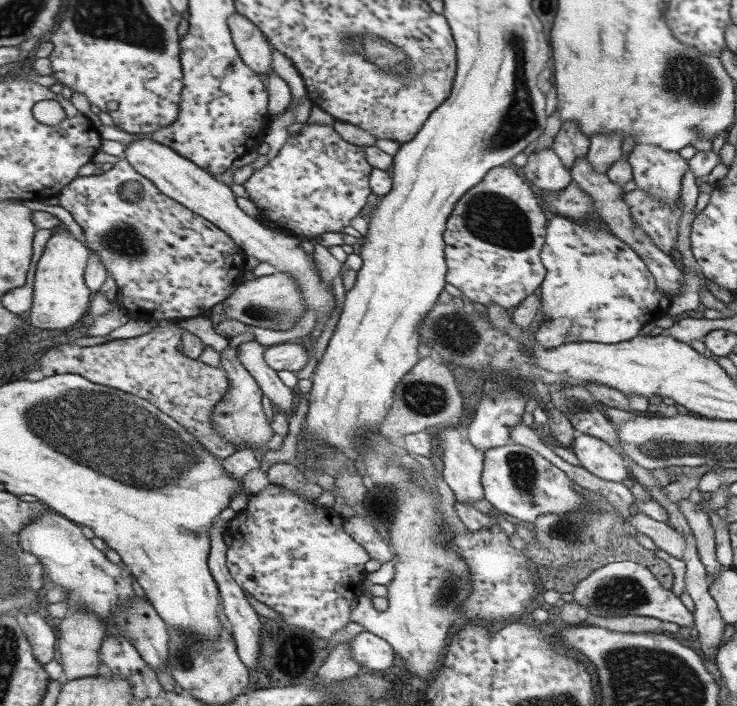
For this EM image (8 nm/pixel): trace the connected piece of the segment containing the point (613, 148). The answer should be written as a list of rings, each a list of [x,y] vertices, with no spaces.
[[[620,133],[597,134],[589,139],[586,162],[590,162],[593,171],[606,173],[614,162],[621,161],[623,136]]]

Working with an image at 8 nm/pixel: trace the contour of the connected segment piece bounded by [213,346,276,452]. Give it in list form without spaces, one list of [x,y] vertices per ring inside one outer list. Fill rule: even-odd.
[[[228,347],[221,352],[221,362],[228,370],[231,376],[232,387],[224,398],[224,402],[218,403],[215,410],[214,420],[219,433],[235,444],[237,448],[249,446],[251,449],[260,449],[263,452],[268,450],[267,444],[272,440],[276,431],[273,426],[268,424],[264,408],[262,408],[262,389],[258,386],[257,380],[250,376],[250,371],[246,368],[244,362],[241,361],[241,351],[239,347]]]

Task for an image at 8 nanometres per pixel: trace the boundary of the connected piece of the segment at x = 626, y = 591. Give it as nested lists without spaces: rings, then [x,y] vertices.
[[[618,558],[614,563],[594,570],[576,584],[572,593],[575,602],[594,616],[650,616],[664,622],[674,622],[680,627],[695,628],[693,613],[680,597],[664,588],[658,579],[654,579],[654,574],[646,566],[627,558]]]

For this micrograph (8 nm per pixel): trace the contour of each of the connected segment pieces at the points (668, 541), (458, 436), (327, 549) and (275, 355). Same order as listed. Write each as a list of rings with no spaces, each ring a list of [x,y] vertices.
[[[637,513],[634,517],[627,518],[627,521],[638,532],[650,537],[660,550],[668,552],[668,554],[671,554],[678,560],[684,559],[687,547],[686,540],[669,524],[653,520],[653,518],[642,513]]]
[[[444,428],[437,433],[438,438],[440,438],[442,462],[444,463],[442,478],[451,488],[453,495],[456,496],[456,503],[472,506],[474,502],[485,498],[484,484],[481,482],[481,478],[484,476],[485,453],[470,444],[465,430],[460,432],[456,428]]]
[[[269,484],[262,491],[254,496],[249,496],[248,507],[246,510],[237,514],[232,520],[227,534],[234,536],[234,544],[229,547],[229,566],[233,571],[233,575],[237,581],[248,591],[249,595],[254,596],[256,600],[263,602],[266,606],[278,612],[281,616],[290,616],[290,614],[300,614],[300,626],[310,628],[312,632],[316,632],[318,638],[326,638],[330,640],[340,628],[344,628],[348,622],[352,620],[353,605],[356,604],[356,598],[352,596],[360,596],[362,594],[362,580],[367,576],[364,570],[364,564],[370,560],[369,551],[365,549],[357,540],[345,531],[345,519],[330,507],[324,507],[315,502],[309,502],[298,496],[294,496],[292,492],[284,487],[279,488],[278,485]]]
[[[296,341],[266,347],[263,355],[266,364],[277,372],[291,370],[298,373],[309,360],[308,350]]]

